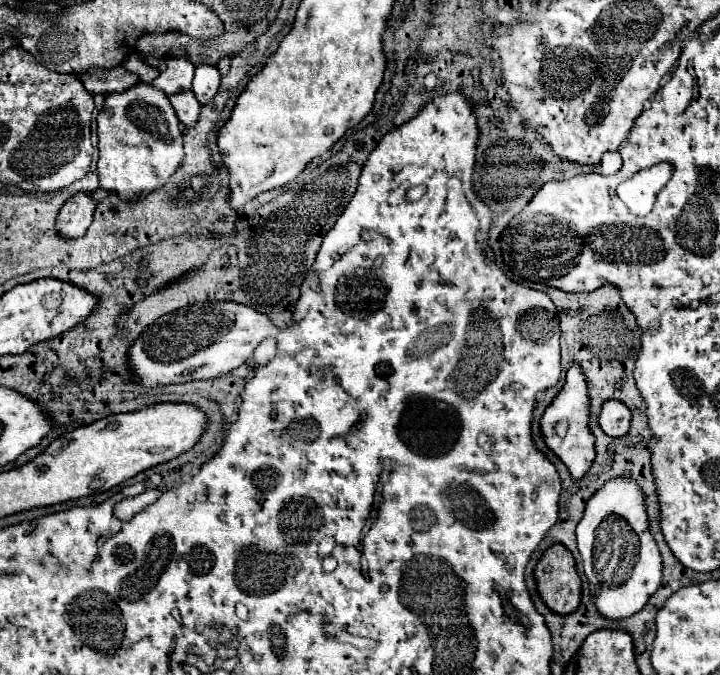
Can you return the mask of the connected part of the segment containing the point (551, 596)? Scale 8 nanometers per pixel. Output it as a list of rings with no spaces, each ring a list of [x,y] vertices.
[[[550,546],[534,568],[538,592],[546,606],[558,614],[570,614],[580,606],[582,580],[572,552],[562,546]]]

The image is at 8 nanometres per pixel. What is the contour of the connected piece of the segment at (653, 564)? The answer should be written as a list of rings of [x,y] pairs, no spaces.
[[[618,476],[608,480],[594,496],[588,500],[584,518],[576,528],[578,550],[584,558],[584,574],[590,582],[592,600],[600,614],[608,618],[628,618],[644,608],[648,598],[658,590],[662,582],[662,556],[654,534],[648,530],[648,512],[646,512],[646,494],[642,486],[632,476]]]

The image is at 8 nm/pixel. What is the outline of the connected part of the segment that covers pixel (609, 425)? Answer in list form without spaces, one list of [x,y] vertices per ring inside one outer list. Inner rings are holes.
[[[618,400],[604,402],[602,414],[600,414],[600,426],[606,434],[626,436],[630,430],[630,422],[632,422],[632,414],[626,408],[626,404],[622,404]]]

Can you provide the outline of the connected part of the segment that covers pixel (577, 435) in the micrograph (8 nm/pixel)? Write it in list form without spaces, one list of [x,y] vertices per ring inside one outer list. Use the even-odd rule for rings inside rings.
[[[572,364],[570,370],[566,372],[566,384],[562,386],[562,390],[558,392],[558,396],[552,400],[552,404],[546,408],[544,416],[542,416],[542,434],[544,440],[548,444],[548,448],[552,448],[562,462],[568,466],[572,478],[582,478],[594,458],[596,458],[596,448],[594,448],[594,434],[590,432],[590,394],[588,394],[588,382],[584,376],[584,370],[578,364]]]

